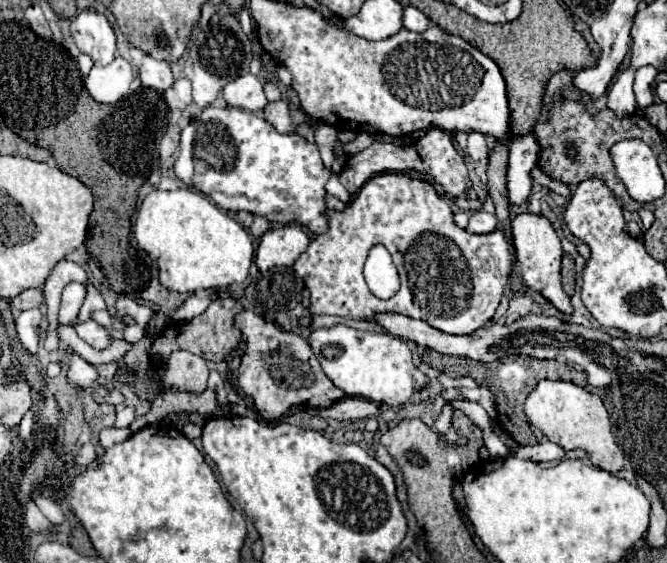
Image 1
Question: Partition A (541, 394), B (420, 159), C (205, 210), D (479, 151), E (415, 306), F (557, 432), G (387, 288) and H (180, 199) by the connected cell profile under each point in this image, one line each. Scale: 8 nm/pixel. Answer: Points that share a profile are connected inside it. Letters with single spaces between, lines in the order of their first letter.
A F
B
C H
D
E
G

